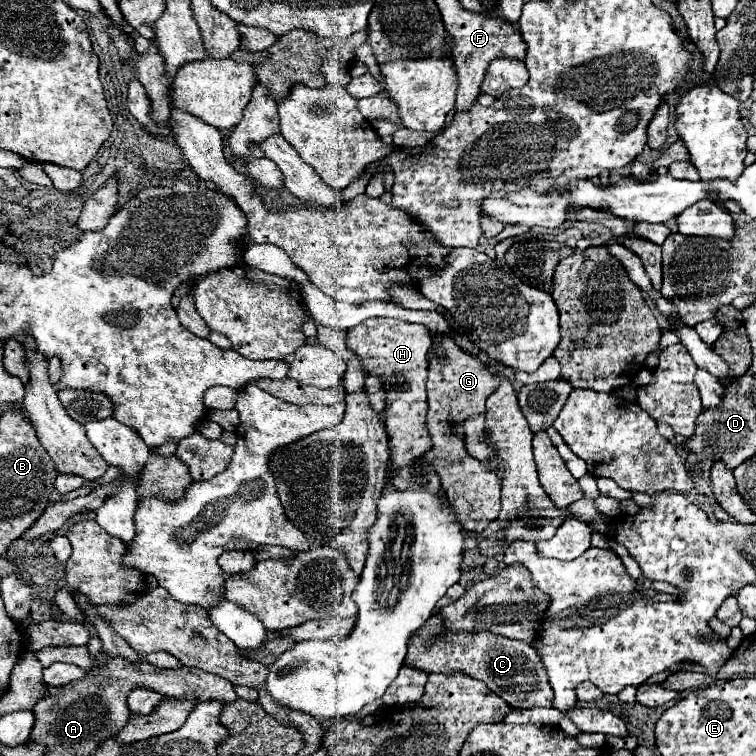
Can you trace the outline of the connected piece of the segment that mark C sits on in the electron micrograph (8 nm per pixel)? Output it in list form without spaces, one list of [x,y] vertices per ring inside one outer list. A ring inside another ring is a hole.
[[[436,611],[428,623],[408,641],[406,665],[426,673],[454,675],[462,673],[486,683],[498,697],[508,701],[514,709],[552,707],[552,687],[548,673],[540,663],[540,655],[530,643],[508,639],[490,631],[452,631],[444,627],[442,615]]]

